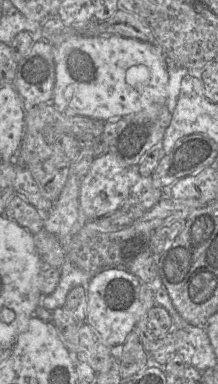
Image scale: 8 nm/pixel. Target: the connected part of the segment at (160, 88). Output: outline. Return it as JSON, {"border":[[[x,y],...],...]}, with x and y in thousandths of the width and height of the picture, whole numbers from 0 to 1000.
{"border":[[[330,91],[248,120],[252,224],[234,268],[307,302],[376,299],[472,320],[647,289],[729,289],[757,276],[775,174],[702,112],[546,91]]]}

